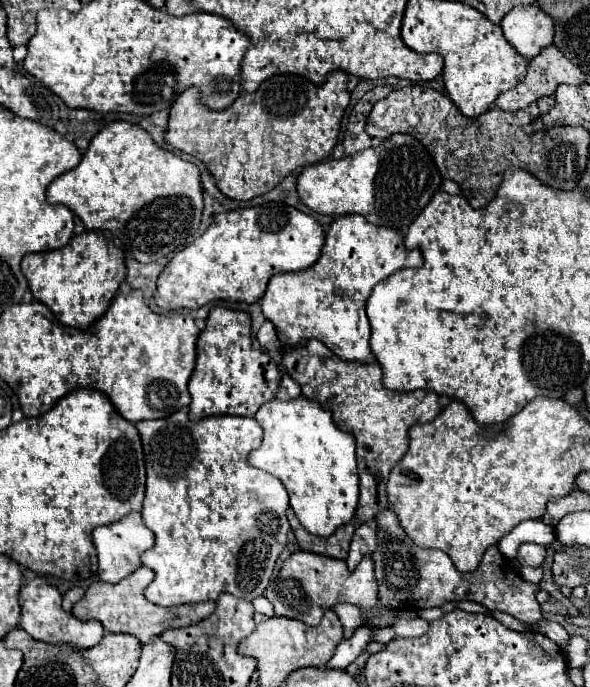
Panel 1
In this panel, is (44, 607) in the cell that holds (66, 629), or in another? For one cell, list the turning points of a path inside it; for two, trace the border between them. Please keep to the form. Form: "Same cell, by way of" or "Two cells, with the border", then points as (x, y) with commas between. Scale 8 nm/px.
Same cell, by way of (57, 615)

